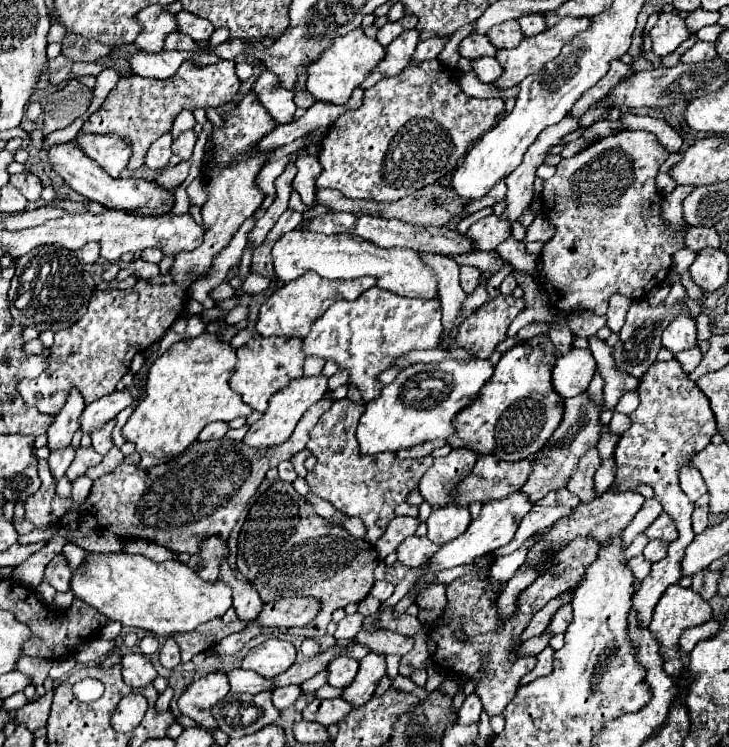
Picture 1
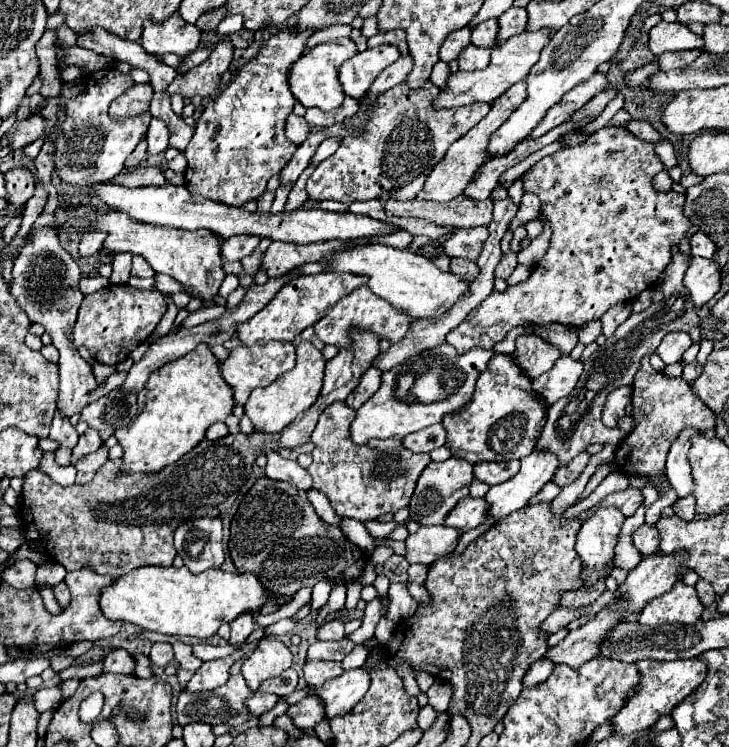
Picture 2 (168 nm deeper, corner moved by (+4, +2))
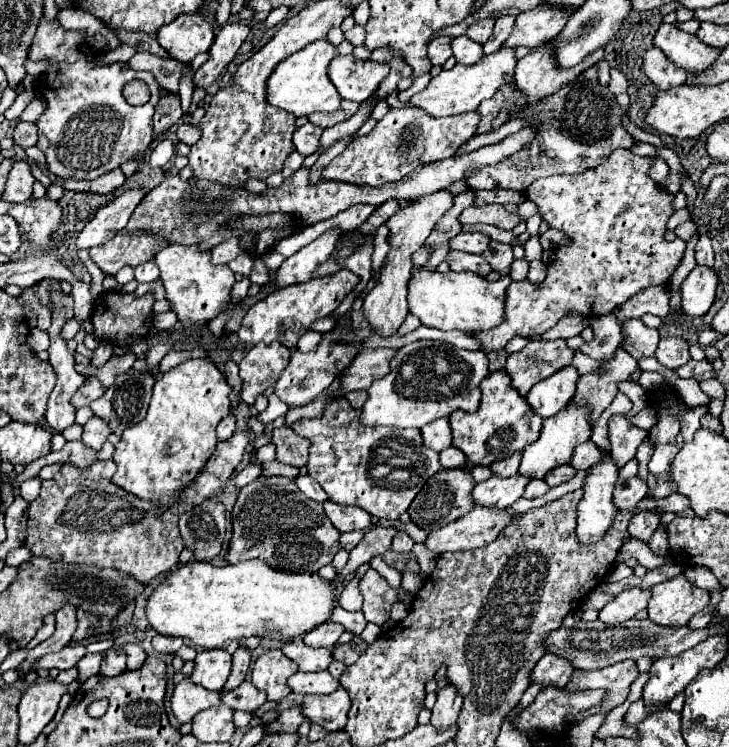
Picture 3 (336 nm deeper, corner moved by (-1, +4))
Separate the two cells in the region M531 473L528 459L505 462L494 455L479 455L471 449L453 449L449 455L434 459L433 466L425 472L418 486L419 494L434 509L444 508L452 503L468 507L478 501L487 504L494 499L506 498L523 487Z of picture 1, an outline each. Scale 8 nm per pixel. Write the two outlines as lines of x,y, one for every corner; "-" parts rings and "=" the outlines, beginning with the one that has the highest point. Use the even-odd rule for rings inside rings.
453,449
449,455
434,459
418,486
419,494
434,509
452,505
452,492
473,472
480,457
471,449
=
481,455
473,472
452,492
453,503
468,507
474,501
487,504
494,499
506,498
523,487
530,473
528,459
510,463
494,455

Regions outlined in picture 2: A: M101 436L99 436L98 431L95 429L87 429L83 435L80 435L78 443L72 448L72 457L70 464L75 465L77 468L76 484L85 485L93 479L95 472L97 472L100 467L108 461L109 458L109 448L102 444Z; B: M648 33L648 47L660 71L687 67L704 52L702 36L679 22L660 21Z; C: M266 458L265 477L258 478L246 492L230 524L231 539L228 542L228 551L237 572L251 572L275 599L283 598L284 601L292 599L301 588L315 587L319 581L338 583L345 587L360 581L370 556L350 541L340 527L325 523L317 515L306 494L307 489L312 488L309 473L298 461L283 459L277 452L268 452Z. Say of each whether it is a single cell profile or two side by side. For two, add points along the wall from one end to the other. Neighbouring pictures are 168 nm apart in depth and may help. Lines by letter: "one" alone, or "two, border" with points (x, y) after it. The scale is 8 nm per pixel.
A: two, border (101, 443), (93, 452), (83, 456), (75, 465)
B: two, border (703, 49), (668, 50), (656, 57)
C: two, border (265, 477), (289, 482), (305, 491)

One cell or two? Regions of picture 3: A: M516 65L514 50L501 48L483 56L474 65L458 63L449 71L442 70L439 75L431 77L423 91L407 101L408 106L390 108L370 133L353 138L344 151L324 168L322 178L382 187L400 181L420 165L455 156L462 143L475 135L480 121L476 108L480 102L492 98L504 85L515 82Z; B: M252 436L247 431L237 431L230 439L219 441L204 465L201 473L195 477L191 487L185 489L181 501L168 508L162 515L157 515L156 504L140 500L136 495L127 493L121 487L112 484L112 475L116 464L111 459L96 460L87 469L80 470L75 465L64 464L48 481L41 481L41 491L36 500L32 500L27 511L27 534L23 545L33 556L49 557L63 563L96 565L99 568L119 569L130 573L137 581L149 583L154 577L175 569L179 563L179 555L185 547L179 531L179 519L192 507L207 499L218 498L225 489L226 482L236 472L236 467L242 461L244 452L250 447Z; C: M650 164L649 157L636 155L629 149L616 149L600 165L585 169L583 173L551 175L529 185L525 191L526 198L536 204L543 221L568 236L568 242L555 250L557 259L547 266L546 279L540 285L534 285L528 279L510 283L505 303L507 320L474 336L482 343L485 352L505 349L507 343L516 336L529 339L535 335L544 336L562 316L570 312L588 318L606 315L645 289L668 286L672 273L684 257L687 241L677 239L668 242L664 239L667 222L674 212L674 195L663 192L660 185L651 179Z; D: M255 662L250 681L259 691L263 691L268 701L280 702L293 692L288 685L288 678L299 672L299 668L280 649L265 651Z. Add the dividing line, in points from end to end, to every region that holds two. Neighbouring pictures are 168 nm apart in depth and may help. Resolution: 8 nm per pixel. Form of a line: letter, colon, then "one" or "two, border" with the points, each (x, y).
A: two, border (408, 106), (421, 108), (435, 117), (459, 114), (469, 110), (475, 111)
B: one
C: one
D: one

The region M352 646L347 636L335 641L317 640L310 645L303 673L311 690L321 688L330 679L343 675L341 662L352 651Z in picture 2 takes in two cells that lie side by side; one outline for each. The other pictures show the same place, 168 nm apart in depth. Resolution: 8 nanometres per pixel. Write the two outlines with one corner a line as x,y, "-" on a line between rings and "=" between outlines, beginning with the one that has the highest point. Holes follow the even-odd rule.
347,636
335,641
317,640
306,652
306,662
329,660
331,662
342,662
345,656
352,651
352,642
=
329,660
305,662
303,667
305,681
311,690
325,686
325,682
340,677
343,672
341,662
331,662

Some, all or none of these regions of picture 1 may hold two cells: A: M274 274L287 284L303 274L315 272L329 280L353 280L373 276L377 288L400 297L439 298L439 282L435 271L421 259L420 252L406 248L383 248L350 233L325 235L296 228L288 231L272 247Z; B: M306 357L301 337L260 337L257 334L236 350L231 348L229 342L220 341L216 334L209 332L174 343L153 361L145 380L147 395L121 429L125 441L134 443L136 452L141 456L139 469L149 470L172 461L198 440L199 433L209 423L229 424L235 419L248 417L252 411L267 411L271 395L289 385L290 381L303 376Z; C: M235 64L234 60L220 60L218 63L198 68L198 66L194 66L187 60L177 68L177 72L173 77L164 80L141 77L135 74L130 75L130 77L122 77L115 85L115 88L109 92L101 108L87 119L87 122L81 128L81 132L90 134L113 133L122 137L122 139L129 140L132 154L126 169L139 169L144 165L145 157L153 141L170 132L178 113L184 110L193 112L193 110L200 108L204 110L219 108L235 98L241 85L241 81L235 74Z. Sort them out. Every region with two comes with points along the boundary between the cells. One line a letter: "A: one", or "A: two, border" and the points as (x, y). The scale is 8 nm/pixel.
A: one
B: two, border (236, 350), (236, 361), (230, 370), (227, 379), (228, 385), (254, 410)
C: one

